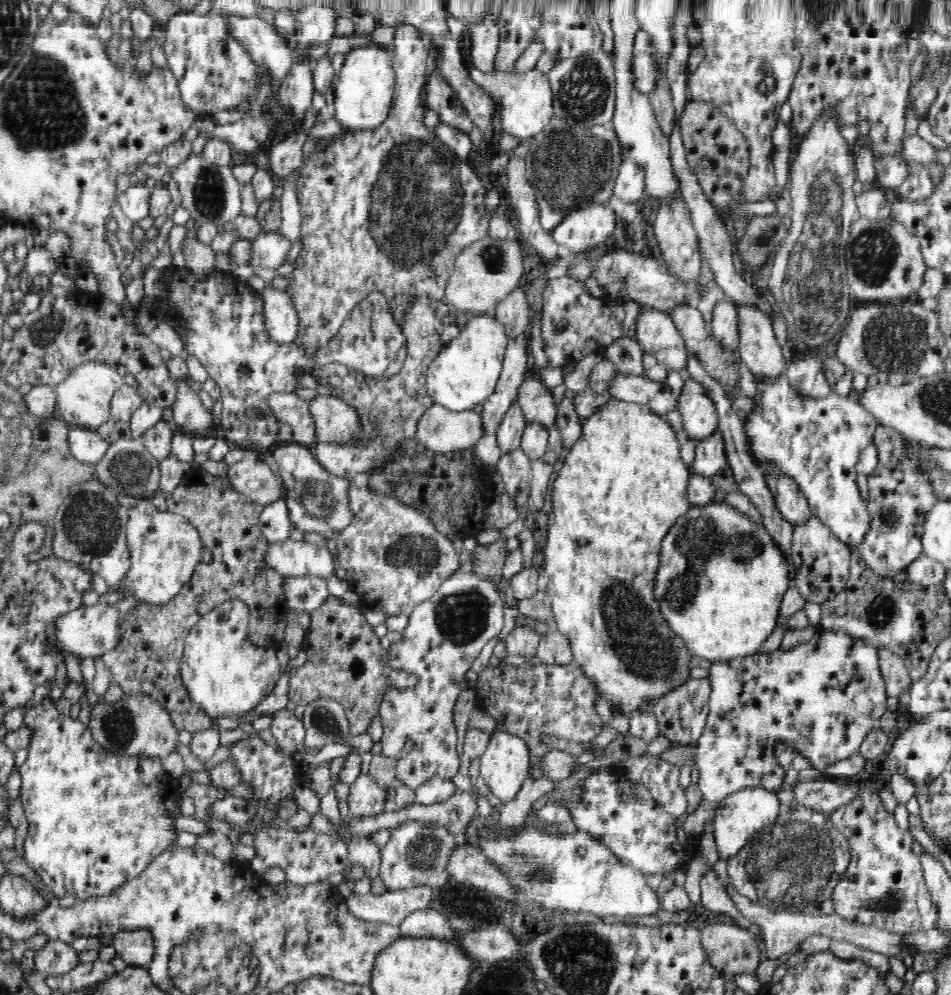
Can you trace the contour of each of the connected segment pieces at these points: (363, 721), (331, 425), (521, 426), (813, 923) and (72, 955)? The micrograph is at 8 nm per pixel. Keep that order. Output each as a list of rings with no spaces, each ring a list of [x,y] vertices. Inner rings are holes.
[[[330,595],[324,604],[309,613],[310,627],[302,642],[306,662],[289,678],[287,693],[290,702],[305,707],[318,698],[334,699],[346,710],[350,735],[364,734],[370,722],[378,716],[385,688],[388,685],[416,686],[418,676],[390,665],[388,650],[380,644],[380,637],[366,619],[363,606],[354,608]]]
[[[320,394],[307,403],[316,430],[316,444],[344,442],[362,432],[356,411],[340,399]]]
[[[514,402],[501,421],[498,432],[496,432],[496,442],[501,454],[510,454],[514,450],[520,450],[521,438],[526,426],[527,423],[524,421],[522,411]]]
[[[730,886],[728,894],[733,898],[735,904],[740,909],[740,913],[744,915],[754,927],[762,940],[766,944],[766,951],[763,958],[777,960],[781,955],[790,952],[796,944],[802,944],[806,938],[814,936],[814,934],[822,934],[827,938],[836,938],[838,940],[846,940],[852,942],[856,946],[862,946],[864,950],[870,952],[878,952],[889,958],[904,958],[904,952],[908,948],[908,943],[904,939],[903,934],[894,933],[884,928],[878,928],[872,925],[863,925],[854,921],[846,920],[837,914],[824,915],[811,911],[774,911],[771,907],[752,903],[748,898],[738,895],[734,886]]]
[[[49,939],[36,951],[35,968],[49,979],[52,976],[69,976],[81,964],[81,956],[72,943]]]

